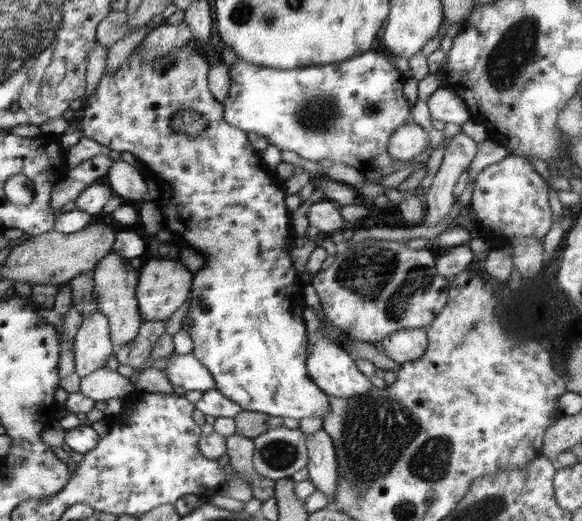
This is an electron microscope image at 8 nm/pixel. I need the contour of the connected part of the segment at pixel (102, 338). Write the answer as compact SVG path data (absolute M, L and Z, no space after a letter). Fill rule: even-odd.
M99 311L83 319L72 346L74 369L80 377L105 367L109 357L115 353L108 326L108 318Z

